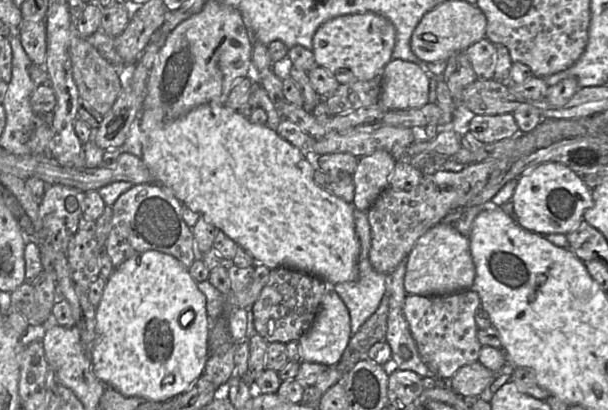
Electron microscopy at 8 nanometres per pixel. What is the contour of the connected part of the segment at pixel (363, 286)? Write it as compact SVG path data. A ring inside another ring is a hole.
M355 210L354 225L360 242L360 254L358 260L359 276L355 281L338 283L331 287L339 295L349 311L352 336L358 332L365 321L377 310L382 297L386 292L387 278L387 275L375 271L369 260L371 231L367 213Z

